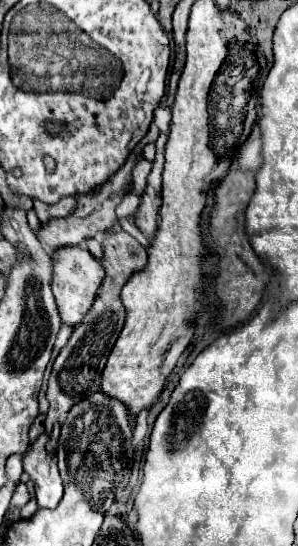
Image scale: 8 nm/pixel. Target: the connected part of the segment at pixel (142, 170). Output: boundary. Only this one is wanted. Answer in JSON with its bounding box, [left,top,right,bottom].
[134,159,152,193]

